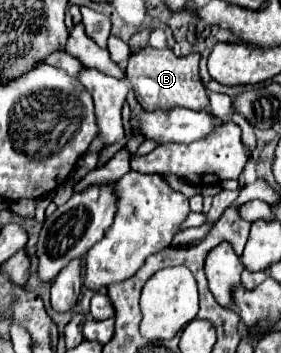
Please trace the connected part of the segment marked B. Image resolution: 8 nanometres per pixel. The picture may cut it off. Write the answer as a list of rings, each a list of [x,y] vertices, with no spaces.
[[[143,46],[135,52],[131,52],[125,68],[125,76],[131,82],[131,88],[135,92],[137,102],[143,110],[159,110],[159,108],[189,108],[189,110],[205,110],[207,90],[199,78],[199,54],[189,56],[175,56],[169,48],[151,48]]]

